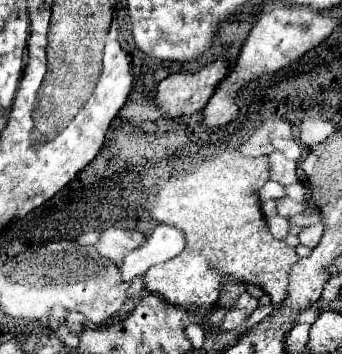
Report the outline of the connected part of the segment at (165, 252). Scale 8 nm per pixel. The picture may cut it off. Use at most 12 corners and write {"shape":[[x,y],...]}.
{"shape":[[160,223],[140,249],[118,265],[122,279],[182,253],[180,229]]}

